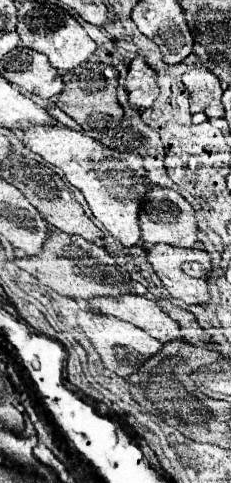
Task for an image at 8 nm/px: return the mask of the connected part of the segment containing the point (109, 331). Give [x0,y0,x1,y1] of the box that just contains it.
[78,310,162,378]

